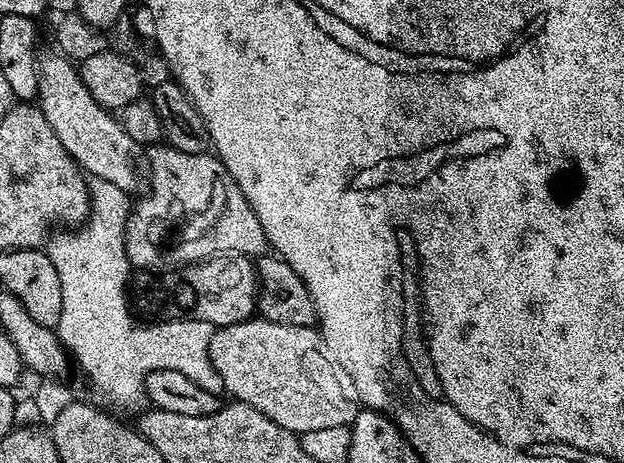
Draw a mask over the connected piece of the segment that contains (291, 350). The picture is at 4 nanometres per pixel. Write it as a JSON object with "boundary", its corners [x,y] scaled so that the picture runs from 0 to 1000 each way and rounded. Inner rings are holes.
{"boundary":[[[402,687],[372,704],[345,708],[337,771],[340,790],[346,790],[346,808],[359,816],[362,847],[375,853],[370,857],[380,870],[417,886],[417,894],[436,903],[442,920],[455,920],[463,933],[482,937],[494,929],[519,929],[526,920],[559,920],[575,894],[575,866],[558,851],[550,806],[518,758],[516,719],[508,706],[449,704],[449,695]]]}

